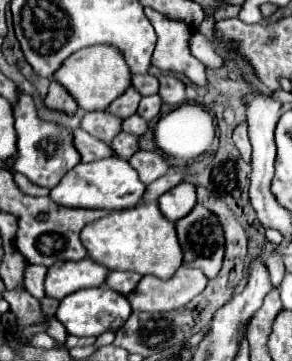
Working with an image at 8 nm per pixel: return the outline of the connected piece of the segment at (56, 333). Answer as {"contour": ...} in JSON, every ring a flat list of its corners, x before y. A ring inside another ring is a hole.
{"contour":[[53,316,53,318,51,318,51,322,49,322,49,332,47,332,47,334,49,334,49,336,53,336,59,344,63,344,63,342,65,342,65,336,67,336,65,328,57,322,57,318,55,318,55,316]]}

